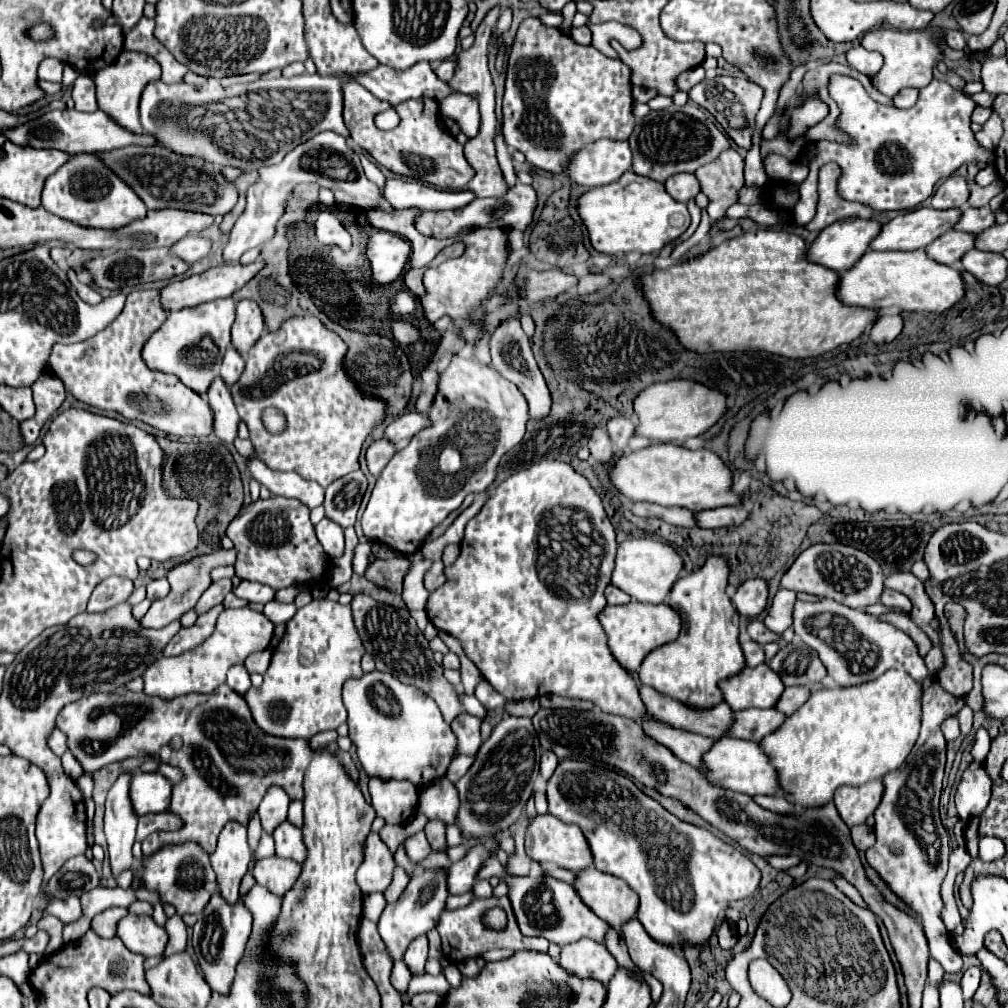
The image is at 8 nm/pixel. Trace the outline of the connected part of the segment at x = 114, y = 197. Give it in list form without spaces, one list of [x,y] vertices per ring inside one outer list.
[[[77,155],[75,159],[67,161],[55,175],[51,175],[45,181],[41,205],[53,215],[59,215],[71,223],[79,223],[81,227],[107,231],[115,231],[147,215],[145,203],[95,155]]]

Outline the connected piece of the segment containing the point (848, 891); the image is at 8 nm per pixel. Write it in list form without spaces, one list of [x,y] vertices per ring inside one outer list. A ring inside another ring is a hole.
[[[837,876],[833,879],[833,882],[837,888],[847,895],[847,897],[849,897],[849,899],[851,899],[851,901],[853,901],[856,905],[867,907],[867,904],[863,901],[857,889],[855,889],[851,883],[846,881],[846,879],[841,876]]]

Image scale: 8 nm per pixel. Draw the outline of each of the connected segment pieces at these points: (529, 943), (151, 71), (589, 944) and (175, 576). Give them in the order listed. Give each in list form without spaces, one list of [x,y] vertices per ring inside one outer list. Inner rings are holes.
[[[491,897],[491,899],[473,899],[471,905],[463,907],[463,909],[445,909],[443,915],[439,917],[437,923],[437,931],[441,935],[441,947],[443,947],[443,955],[453,961],[459,963],[463,959],[469,957],[479,957],[481,953],[489,951],[489,949],[509,949],[509,951],[519,951],[519,949],[529,949],[529,951],[547,951],[549,949],[549,941],[547,939],[539,939],[539,937],[523,937],[523,933],[517,927],[511,903],[507,897]],[[493,907],[501,907],[507,911],[507,927],[503,931],[491,931],[485,927],[483,923],[483,915],[485,911],[493,909]]]
[[[123,51],[113,65],[94,73],[80,71],[66,63],[63,69],[63,86],[72,85],[80,74],[87,75],[95,81],[95,85],[97,85],[97,103],[99,103],[101,111],[109,113],[121,127],[127,127],[129,131],[135,131],[135,133],[143,131],[143,127],[139,123],[139,97],[141,97],[141,91],[145,89],[145,85],[149,81],[157,81],[161,77],[161,67],[151,55],[139,53],[139,51]]]
[[[579,939],[569,943],[561,951],[561,967],[579,977],[593,977],[601,983],[609,983],[617,971],[617,961],[605,947],[593,939]]]
[[[219,549],[219,551],[211,553],[211,555],[195,557],[195,559],[191,559],[189,563],[185,563],[185,565],[179,565],[179,567],[171,569],[171,571],[169,571],[169,575],[167,575],[167,579],[169,579],[169,583],[171,583],[171,593],[169,593],[165,599],[153,601],[151,609],[149,609],[149,611],[147,611],[147,615],[141,619],[141,625],[143,625],[143,627],[161,629],[161,627],[169,625],[171,621],[179,619],[183,613],[187,613],[189,609],[193,609],[193,607],[195,607],[195,603],[199,601],[201,593],[203,593],[203,591],[211,585],[211,577],[209,577],[211,569],[213,569],[213,567],[219,567],[219,565],[231,565],[231,563],[235,563],[235,549],[231,549],[231,551]]]

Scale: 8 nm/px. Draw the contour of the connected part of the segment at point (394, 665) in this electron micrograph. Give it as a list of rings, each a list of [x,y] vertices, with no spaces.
[[[355,595],[353,597],[353,619],[355,619],[355,627],[359,631],[359,637],[367,653],[371,653],[371,657],[377,663],[377,669],[389,671],[399,681],[415,685],[417,689],[425,691],[439,705],[443,719],[451,723],[461,711],[459,695],[453,689],[453,685],[447,683],[447,679],[443,677],[443,669],[433,661],[433,651],[427,639],[423,637],[423,633],[419,631],[415,619],[409,615],[409,611],[393,607],[393,605],[377,603],[375,599],[367,595]]]

